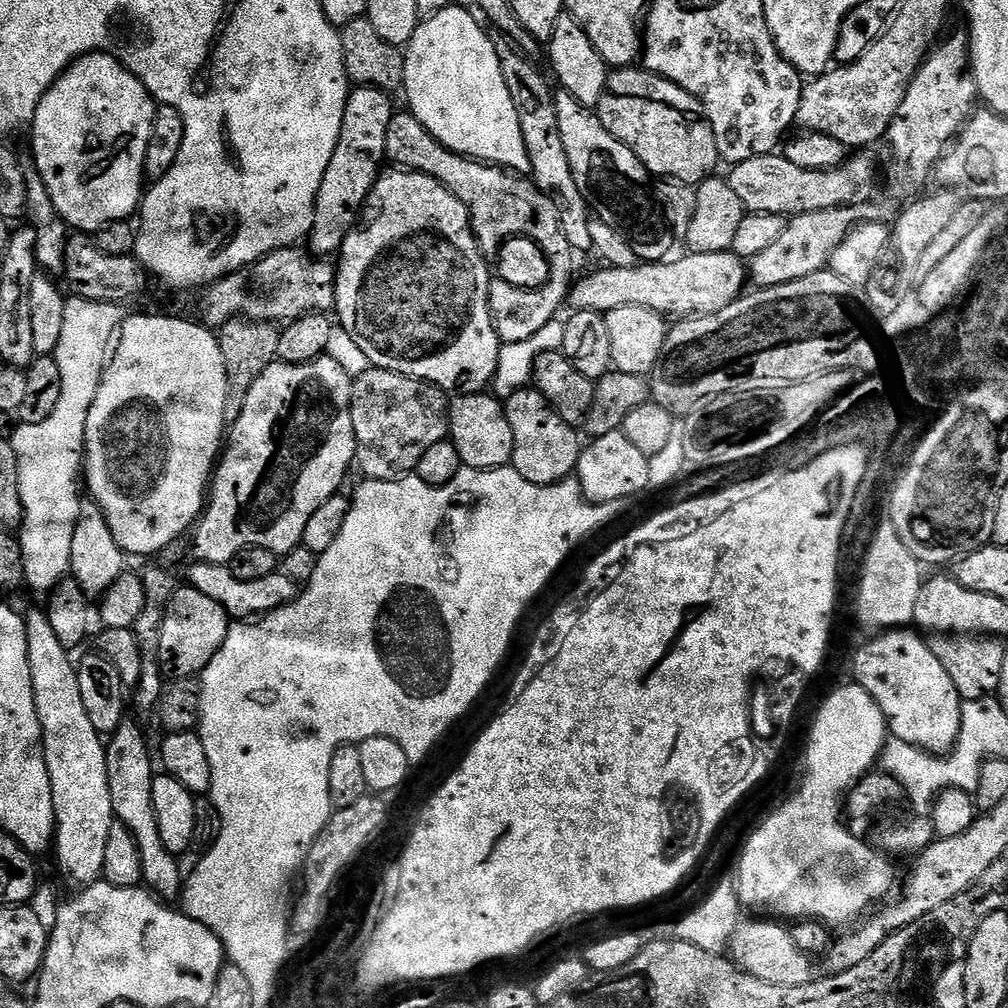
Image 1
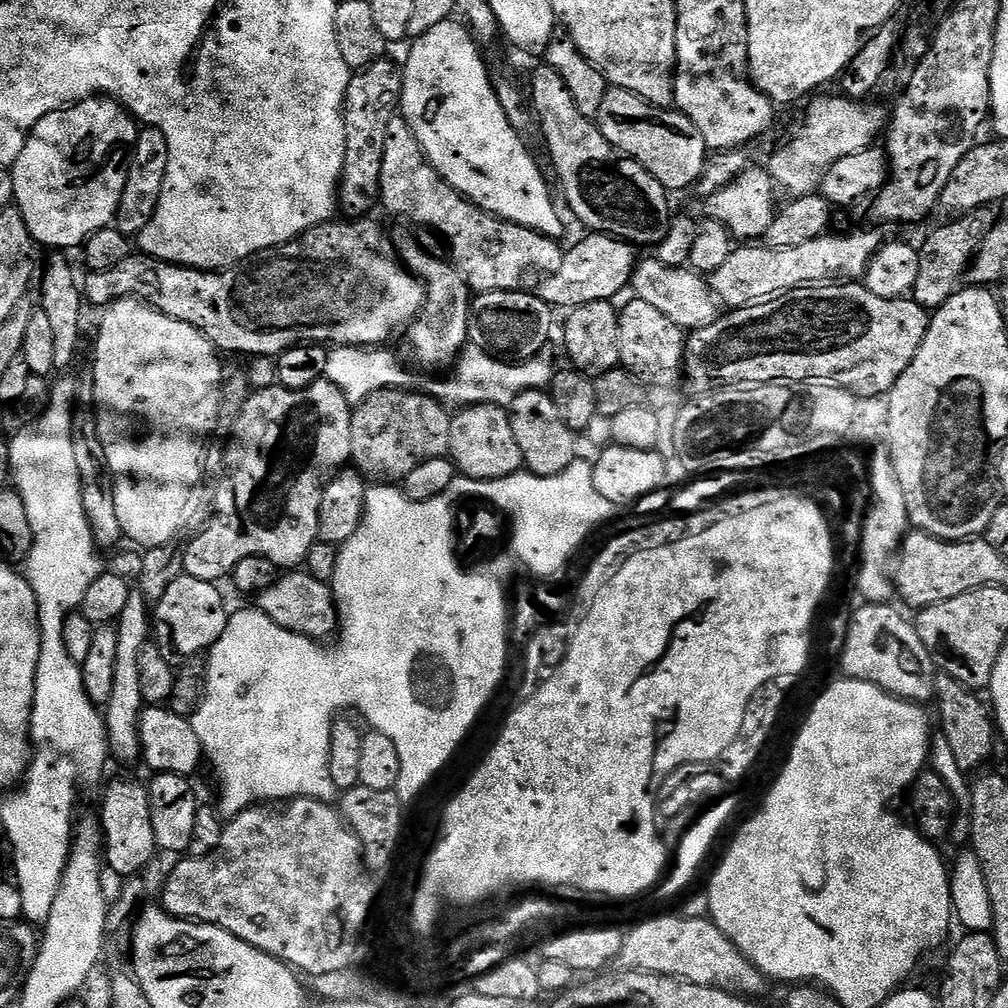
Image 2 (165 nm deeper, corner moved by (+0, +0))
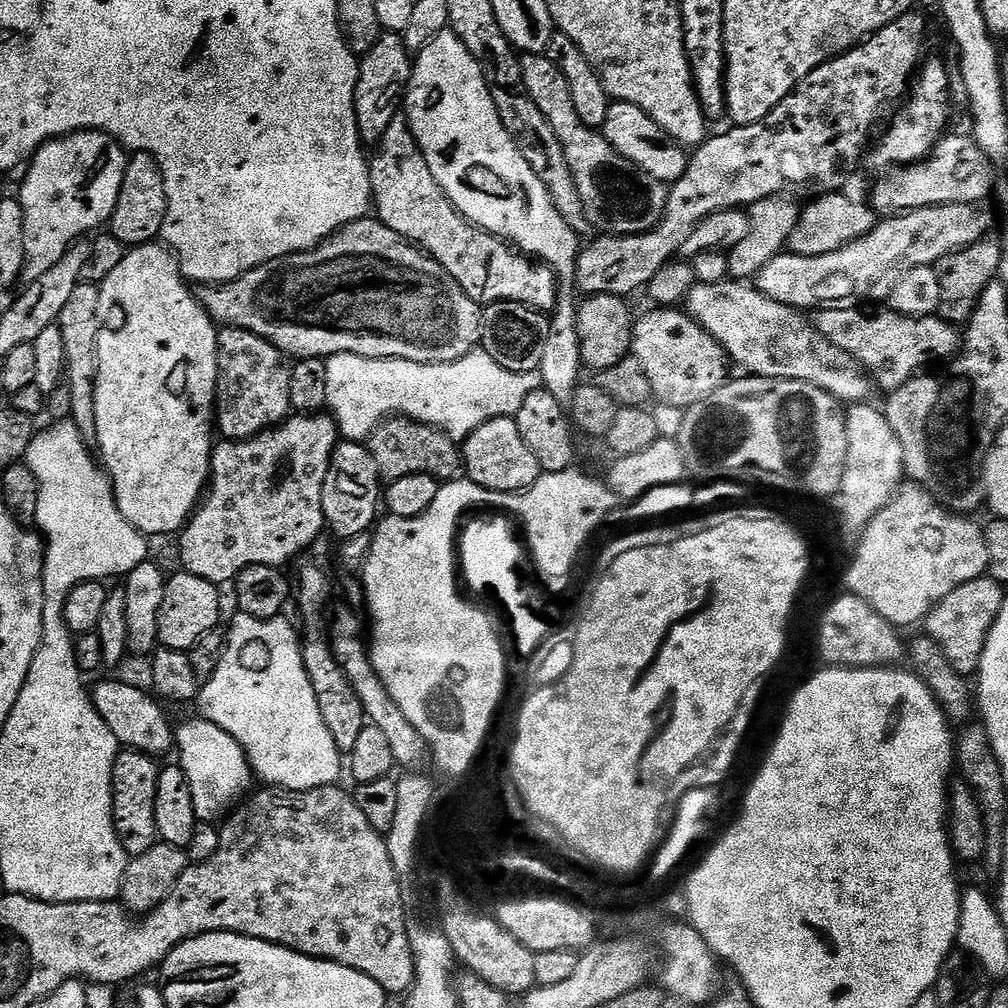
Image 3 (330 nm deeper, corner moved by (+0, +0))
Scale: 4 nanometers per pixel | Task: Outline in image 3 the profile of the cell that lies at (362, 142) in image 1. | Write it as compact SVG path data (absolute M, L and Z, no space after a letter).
M384 32L378 42L374 42L372 49L363 53L359 61L360 73L354 94L354 110L358 134L365 145L379 144L382 134L386 134L386 126L390 126L390 122L401 115L413 63L408 47L404 45L404 37L399 32Z

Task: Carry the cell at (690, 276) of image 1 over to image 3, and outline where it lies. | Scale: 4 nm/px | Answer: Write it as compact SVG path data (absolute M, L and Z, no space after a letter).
M939 204L933 208L914 208L911 212L901 212L881 219L868 236L839 248L830 254L799 256L787 250L770 258L766 266L754 277L754 286L766 298L785 304L797 310L819 309L821 306L836 306L841 302L852 302L856 295L869 296L869 301L887 301L894 290L897 279L915 268L930 268L939 265L948 256L969 248L985 239L992 228L992 216L974 204Z

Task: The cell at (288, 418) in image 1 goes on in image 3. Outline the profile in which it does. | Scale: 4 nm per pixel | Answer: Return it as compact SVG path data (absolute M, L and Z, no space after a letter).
M292 414L283 424L260 432L249 440L217 443L212 450L208 501L206 496L178 536L183 571L224 586L227 580L228 583L235 581L246 566L261 564L280 568L295 556L302 555L319 538L320 531L323 533L326 528L322 486L326 482L326 470L330 470L330 458L337 443L336 421L328 414Z

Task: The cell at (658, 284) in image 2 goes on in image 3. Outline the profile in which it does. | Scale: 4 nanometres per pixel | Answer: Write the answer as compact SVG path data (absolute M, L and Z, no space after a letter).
M731 278L723 280L721 284L701 284L698 282L696 285L694 285L688 294L688 299L686 301L686 311L688 315L692 317L692 319L697 320L698 323L702 325L704 329L706 329L706 331L723 346L729 361L731 361L735 367L737 364L738 367L744 368L740 370L743 370L745 373L754 376L761 376L762 378L782 378L783 380L810 382L810 386L818 386L818 390L826 390L826 394L830 394L833 398L835 398L835 400L839 400L848 406L865 403L865 401L871 397L868 395L870 395L871 392L874 392L873 381L870 379L868 373L860 367L860 363L858 363L858 361L856 361L855 358L850 354L846 354L842 350L835 348L834 345L822 335L822 333L817 332L815 323L813 323L809 317L807 320L807 318L804 317L807 315L805 315L803 311L791 308L785 304L774 302L774 298L766 298L751 283L737 282Z

